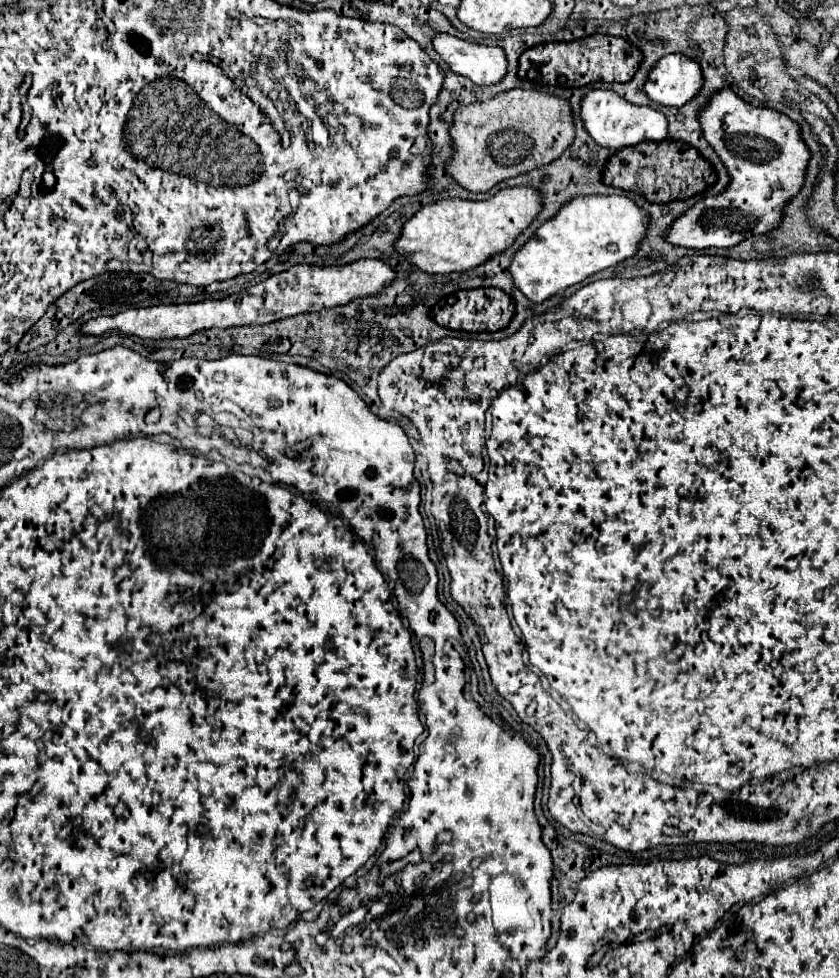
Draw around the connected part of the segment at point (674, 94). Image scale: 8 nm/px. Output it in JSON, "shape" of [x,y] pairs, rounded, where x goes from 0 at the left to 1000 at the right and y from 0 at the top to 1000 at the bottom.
{"shape":[[[803,54],[782,62],[765,93],[784,107],[813,109],[834,93],[834,87],[834,66],[810,54]]]}

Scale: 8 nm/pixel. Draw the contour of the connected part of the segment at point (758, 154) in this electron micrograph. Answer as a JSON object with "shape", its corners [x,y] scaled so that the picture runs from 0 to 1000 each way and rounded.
{"shape":[[[872,91],[849,95],[834,109],[832,124],[839,142],[858,165],[863,165],[870,187],[863,197],[841,203],[839,210],[846,212],[834,212],[832,206],[808,222],[791,240],[791,246],[820,255],[875,253],[894,240],[908,240],[925,234],[934,208],[946,201],[958,187],[958,173],[965,161],[951,128],[923,111],[887,105]]]}

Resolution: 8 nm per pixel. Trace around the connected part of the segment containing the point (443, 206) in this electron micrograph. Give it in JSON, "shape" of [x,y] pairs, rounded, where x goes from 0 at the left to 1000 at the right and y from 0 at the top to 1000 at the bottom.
{"shape":[[[634,191],[598,193],[596,197],[577,206],[560,206],[560,203],[544,203],[544,201],[527,203],[503,212],[491,224],[484,226],[484,230],[477,236],[477,242],[470,246],[470,257],[479,261],[491,273],[510,281],[558,277],[577,269],[582,263],[589,263],[591,259],[605,255],[613,248],[615,240],[632,230],[632,226],[639,222],[641,216],[644,216],[644,197]]]}

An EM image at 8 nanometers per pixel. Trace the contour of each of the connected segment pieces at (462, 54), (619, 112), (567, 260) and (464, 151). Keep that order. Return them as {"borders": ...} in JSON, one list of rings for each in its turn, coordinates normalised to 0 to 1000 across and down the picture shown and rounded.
{"borders":[[[[522,34],[515,48],[541,75],[558,79],[567,87],[594,85],[603,75],[603,56],[596,48],[558,44],[534,34]]],[[[706,91],[701,93],[701,97],[694,99],[691,120],[694,120],[696,132],[701,134],[701,138],[715,150],[722,150],[729,154],[749,150],[749,148],[760,148],[765,144],[791,144],[794,134],[796,134],[796,124],[787,113],[777,109],[753,107],[737,95],[722,93],[722,91]]],[[[703,199],[675,206],[665,218],[648,226],[636,240],[615,257],[608,281],[632,308],[646,310],[698,283],[753,263],[770,236],[772,220],[744,199]]],[[[608,91],[579,105],[560,105],[544,111],[536,140],[539,161],[532,177],[553,193],[579,197],[601,183],[665,163],[684,144],[684,126],[675,101],[634,91]]]]}

